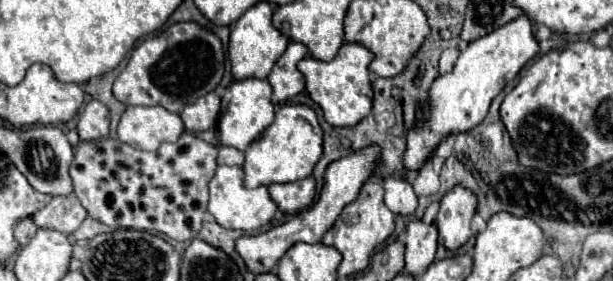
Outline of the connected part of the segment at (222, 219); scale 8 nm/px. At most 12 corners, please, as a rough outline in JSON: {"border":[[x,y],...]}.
{"border":[[217,166],[209,214],[253,232],[277,212],[265,186],[243,188],[239,166]]}

